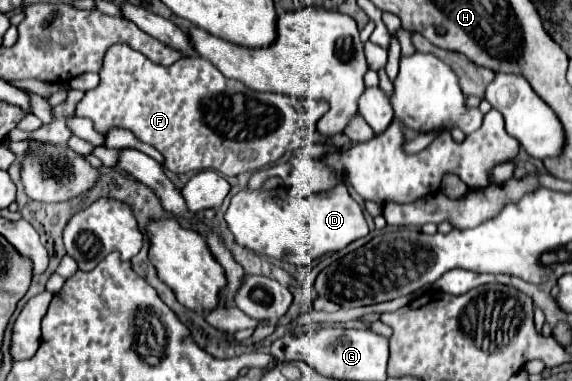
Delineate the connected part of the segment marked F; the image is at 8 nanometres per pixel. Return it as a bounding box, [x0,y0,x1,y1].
[75,44,327,176]

